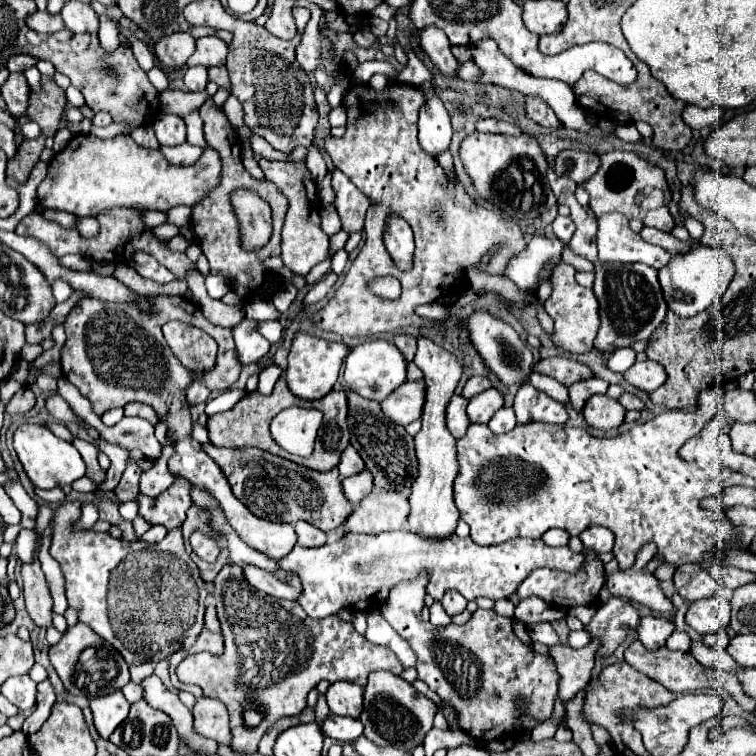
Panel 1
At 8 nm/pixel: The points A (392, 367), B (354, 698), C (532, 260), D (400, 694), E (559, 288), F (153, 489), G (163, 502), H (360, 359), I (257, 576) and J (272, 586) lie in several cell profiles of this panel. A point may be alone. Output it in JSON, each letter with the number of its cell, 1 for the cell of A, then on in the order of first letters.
{"A":1,"B":2,"C":3,"D":4,"E":5,"F":6,"G":7,"H":1,"I":8,"J":8}

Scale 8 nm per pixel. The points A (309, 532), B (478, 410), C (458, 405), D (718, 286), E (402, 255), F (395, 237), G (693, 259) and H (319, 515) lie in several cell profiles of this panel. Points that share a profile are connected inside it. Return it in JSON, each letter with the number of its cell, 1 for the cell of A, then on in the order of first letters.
{"A":1,"B":2,"C":3,"D":4,"E":5,"F":5,"G":4,"H":6}

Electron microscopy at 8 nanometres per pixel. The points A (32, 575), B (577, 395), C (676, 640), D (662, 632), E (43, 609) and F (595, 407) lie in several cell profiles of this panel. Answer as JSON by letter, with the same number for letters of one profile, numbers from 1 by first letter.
{"A":1,"B":2,"C":3,"D":4,"E":1,"F":5}

